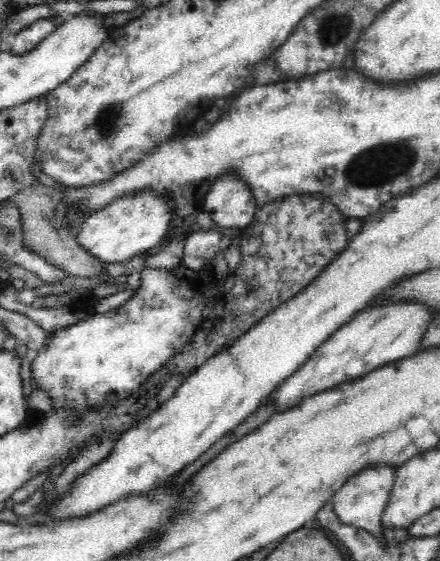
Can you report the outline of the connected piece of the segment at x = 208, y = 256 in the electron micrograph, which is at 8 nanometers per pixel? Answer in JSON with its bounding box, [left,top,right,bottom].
[182,230,234,271]

